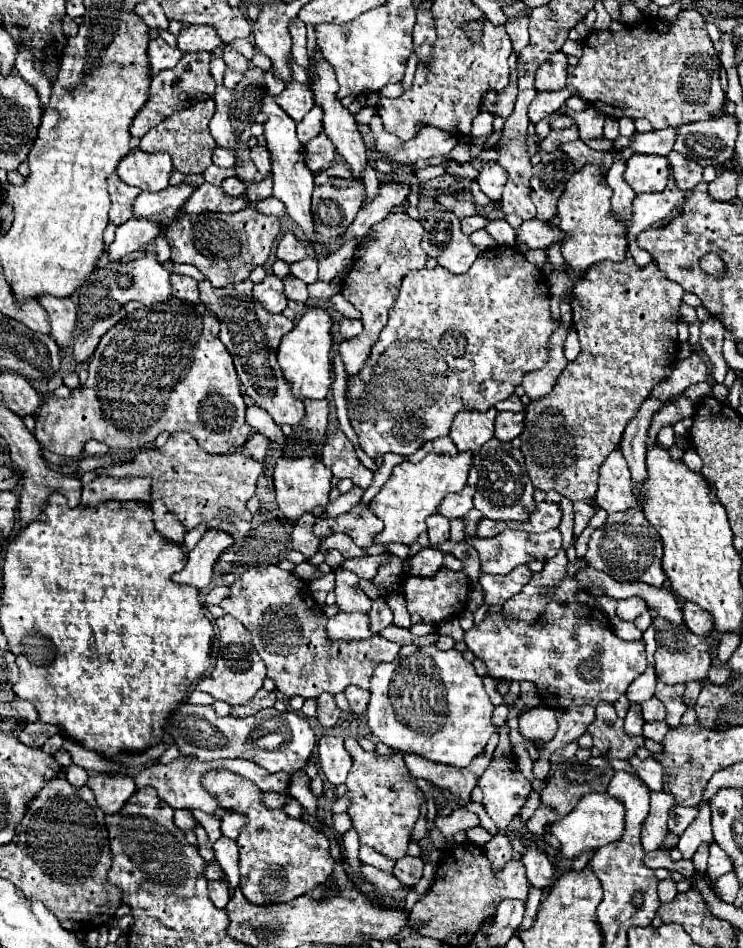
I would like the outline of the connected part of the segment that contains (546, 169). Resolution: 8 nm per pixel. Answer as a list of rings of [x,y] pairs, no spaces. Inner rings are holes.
[[[560,149],[546,153],[540,163],[534,165],[530,179],[530,199],[538,209],[536,219],[550,221],[556,217],[558,199],[564,193],[568,177],[572,177],[574,171],[576,167]]]

